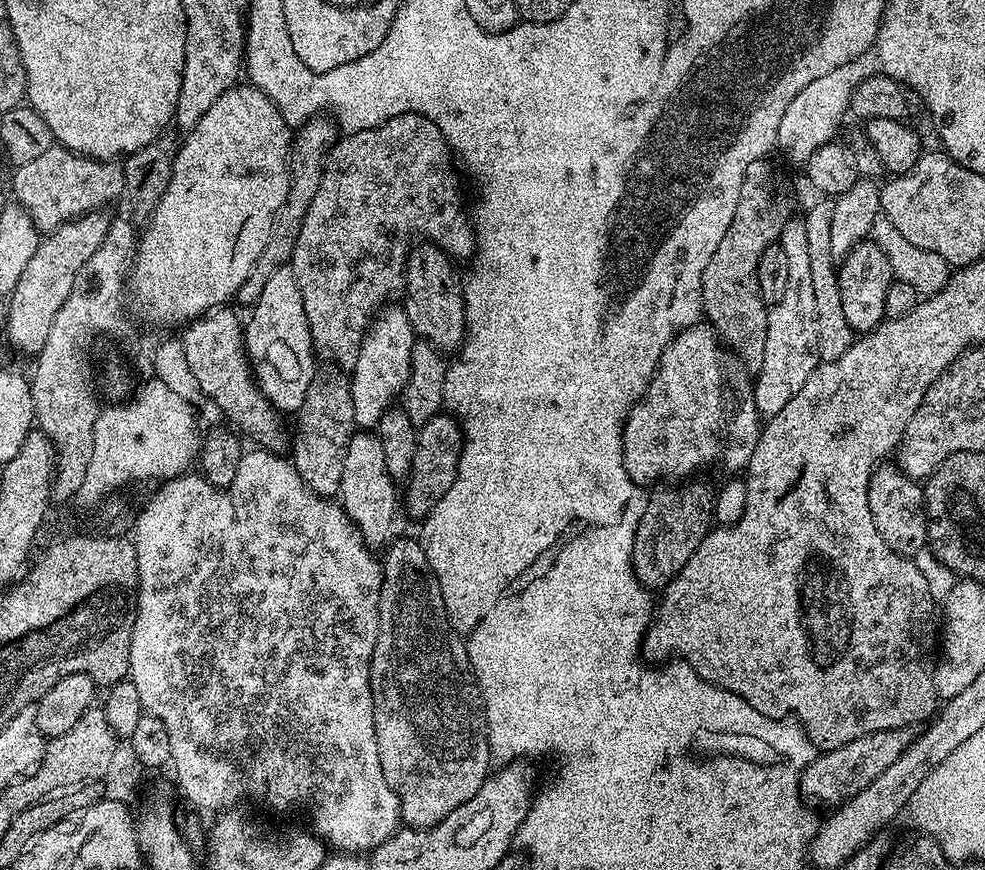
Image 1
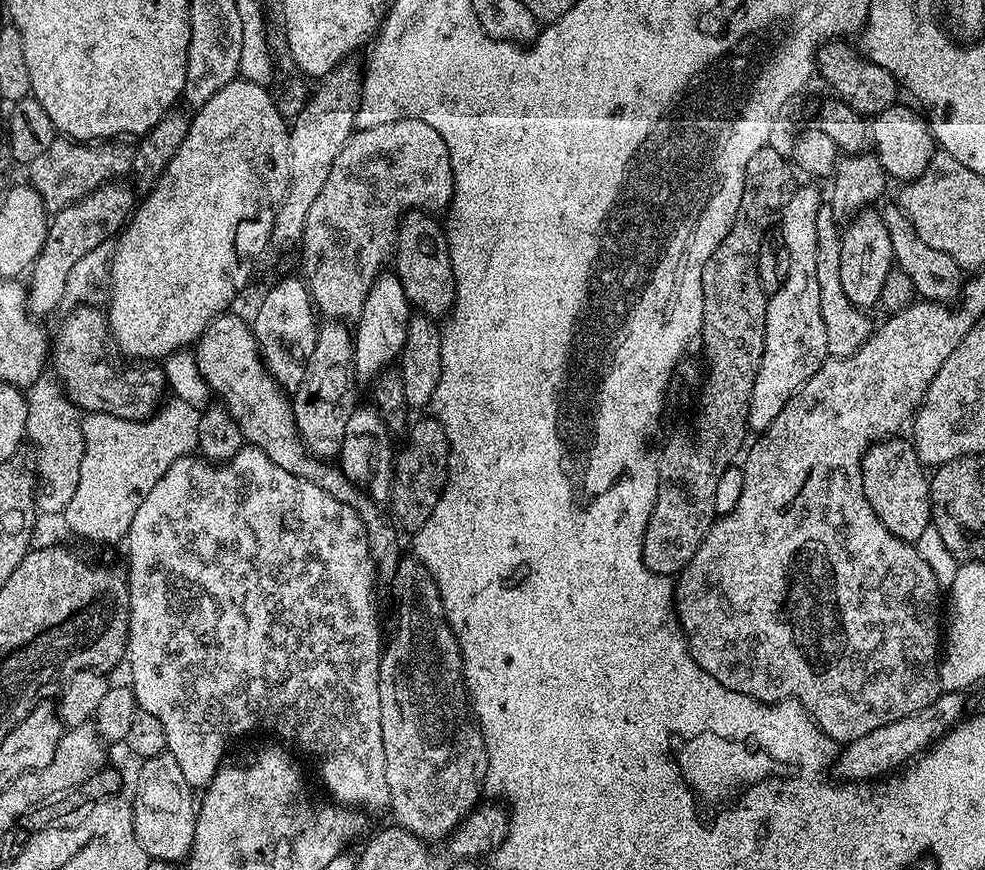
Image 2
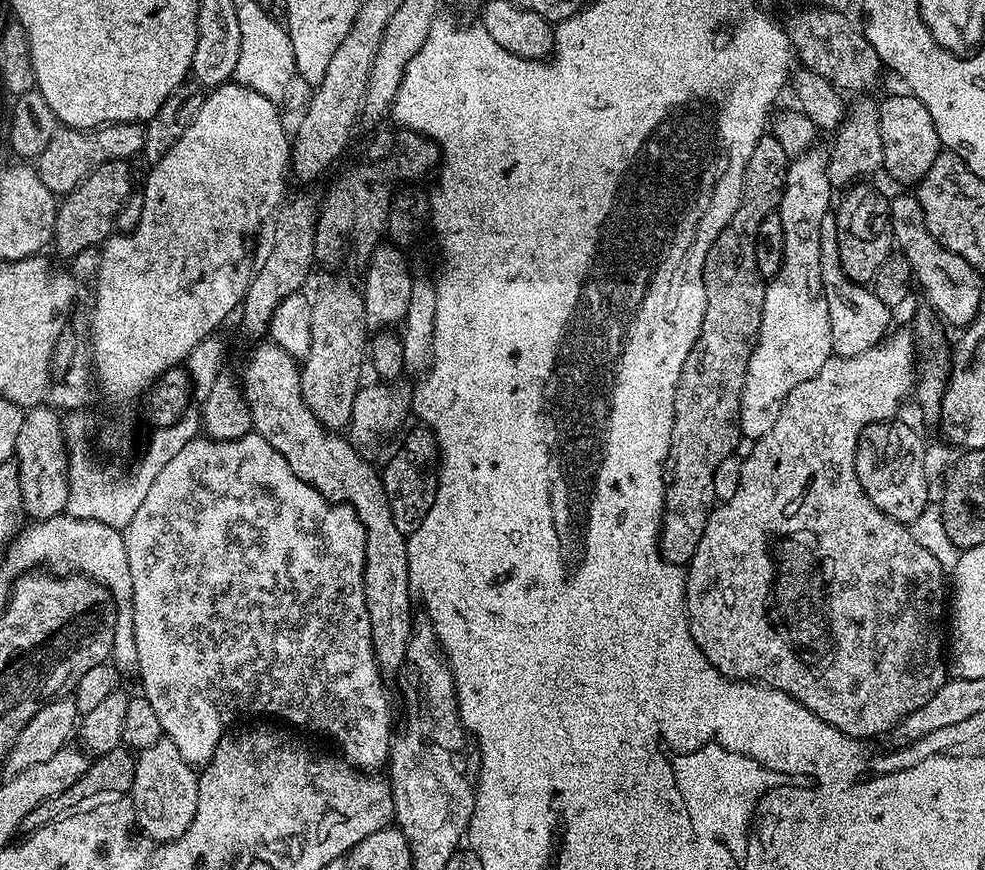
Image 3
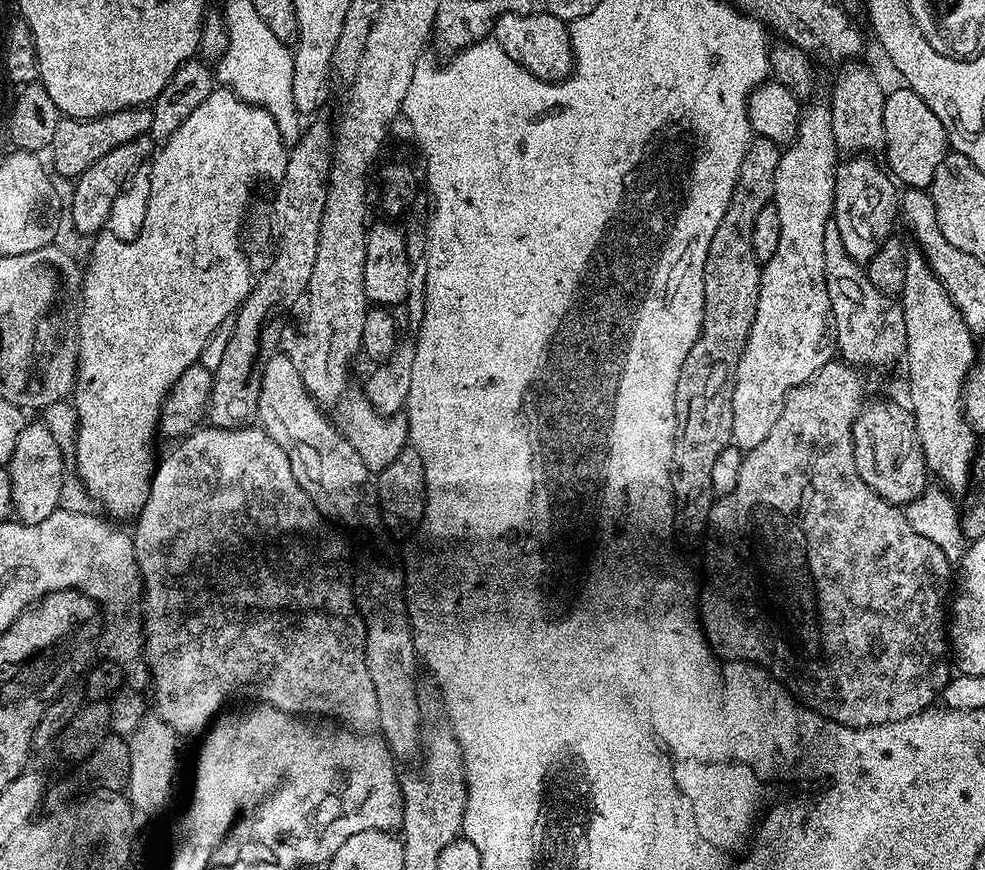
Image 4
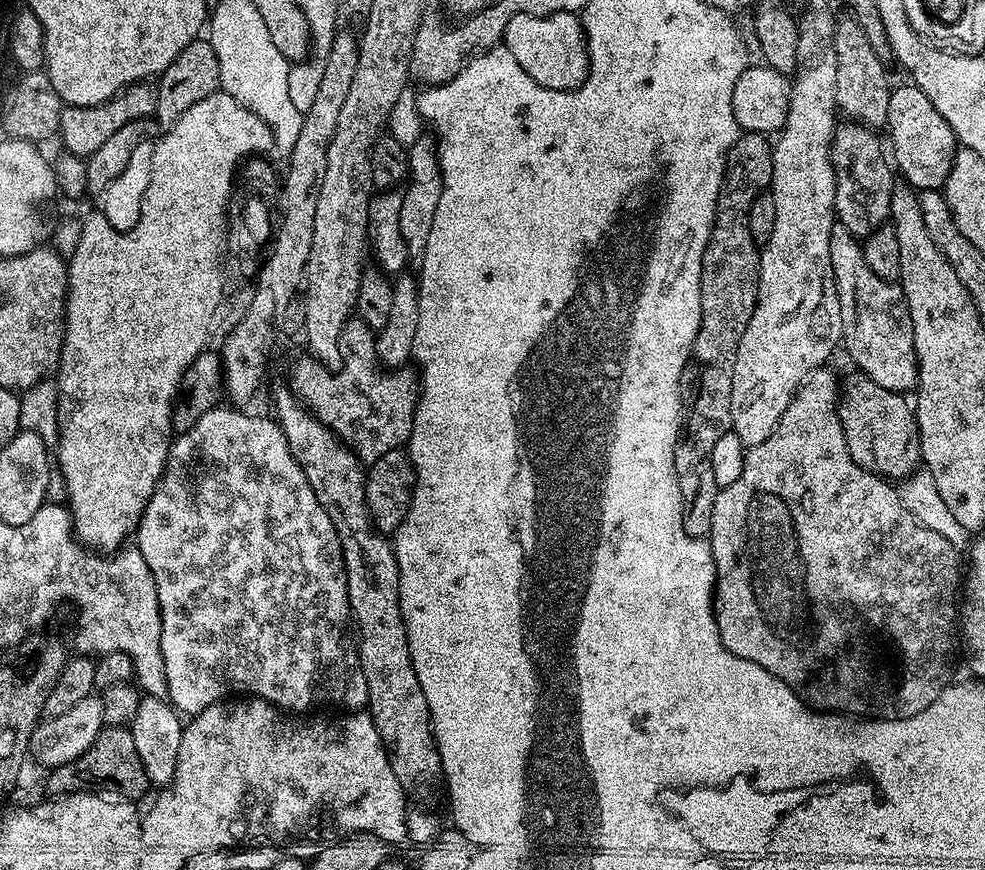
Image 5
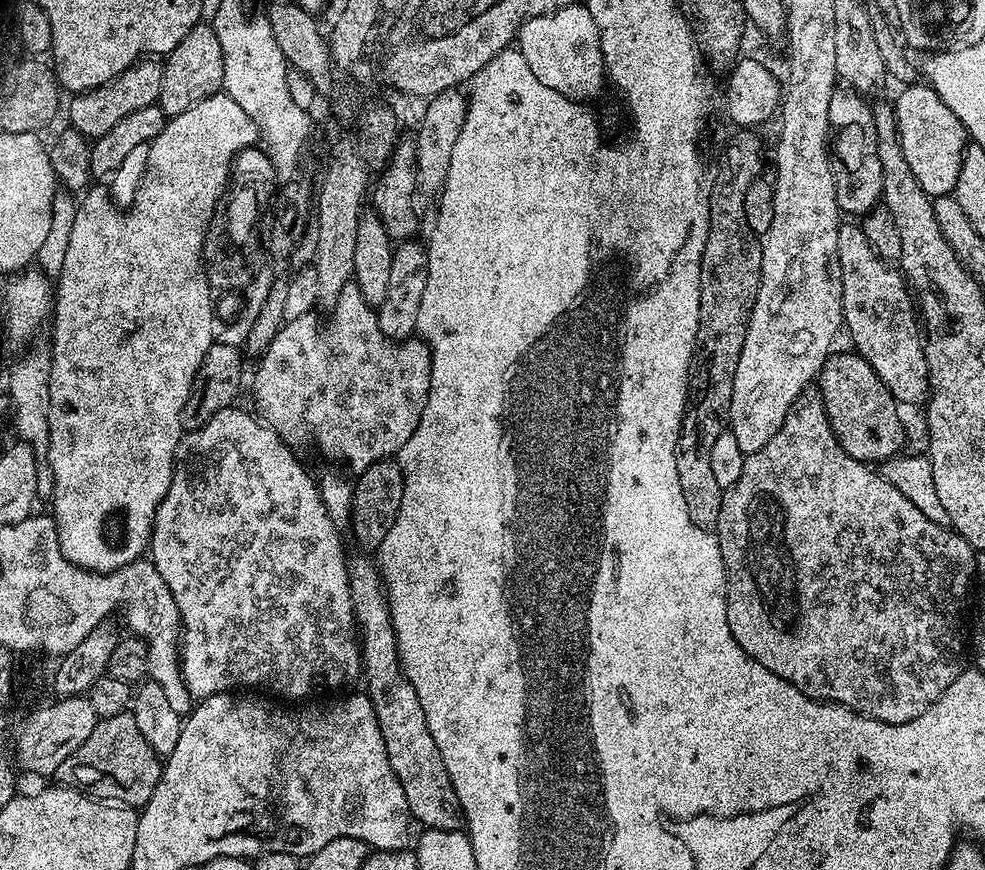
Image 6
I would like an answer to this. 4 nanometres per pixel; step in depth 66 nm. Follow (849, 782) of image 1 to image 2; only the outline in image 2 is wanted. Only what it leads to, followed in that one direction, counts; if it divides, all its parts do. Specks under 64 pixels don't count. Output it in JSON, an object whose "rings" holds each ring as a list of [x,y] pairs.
{"rings":[[[941,691],[940,696],[930,702],[930,706],[906,718],[898,718],[898,722],[878,726],[878,730],[870,730],[870,734],[843,745],[838,752],[839,779],[844,782],[876,782],[903,769],[909,762],[929,751],[941,737],[965,719],[964,698],[964,692]]]}

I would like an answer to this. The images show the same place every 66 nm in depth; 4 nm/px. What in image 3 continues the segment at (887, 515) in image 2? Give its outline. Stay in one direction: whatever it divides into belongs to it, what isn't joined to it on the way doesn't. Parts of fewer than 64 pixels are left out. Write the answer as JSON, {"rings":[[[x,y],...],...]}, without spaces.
{"rings":[[[899,419],[882,420],[868,424],[862,430],[856,447],[856,469],[858,482],[862,482],[862,490],[866,490],[866,498],[898,523],[911,526],[919,515],[930,506],[928,500],[928,464],[924,461],[924,440],[908,424],[899,424]]]}

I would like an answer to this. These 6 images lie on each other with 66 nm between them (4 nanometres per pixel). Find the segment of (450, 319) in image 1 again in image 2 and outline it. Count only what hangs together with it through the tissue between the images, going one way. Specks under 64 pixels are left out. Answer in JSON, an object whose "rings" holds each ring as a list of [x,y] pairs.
{"rings":[[[413,210],[400,221],[396,235],[394,271],[413,309],[425,316],[444,318],[456,302],[456,279],[450,262],[447,235],[436,236],[436,224],[432,220],[435,219],[429,213]]]}

